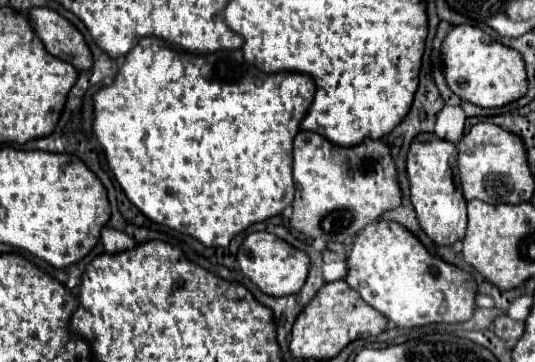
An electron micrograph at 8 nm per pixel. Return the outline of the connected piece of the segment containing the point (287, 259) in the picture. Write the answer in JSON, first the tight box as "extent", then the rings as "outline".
{"extent":[238,231,310,297],"outline":[[[256,231],[246,237],[238,253],[238,263],[244,275],[248,275],[264,293],[274,295],[274,297],[282,297],[282,295],[300,291],[310,271],[310,257],[304,251],[288,245],[286,241],[266,231]]]}

